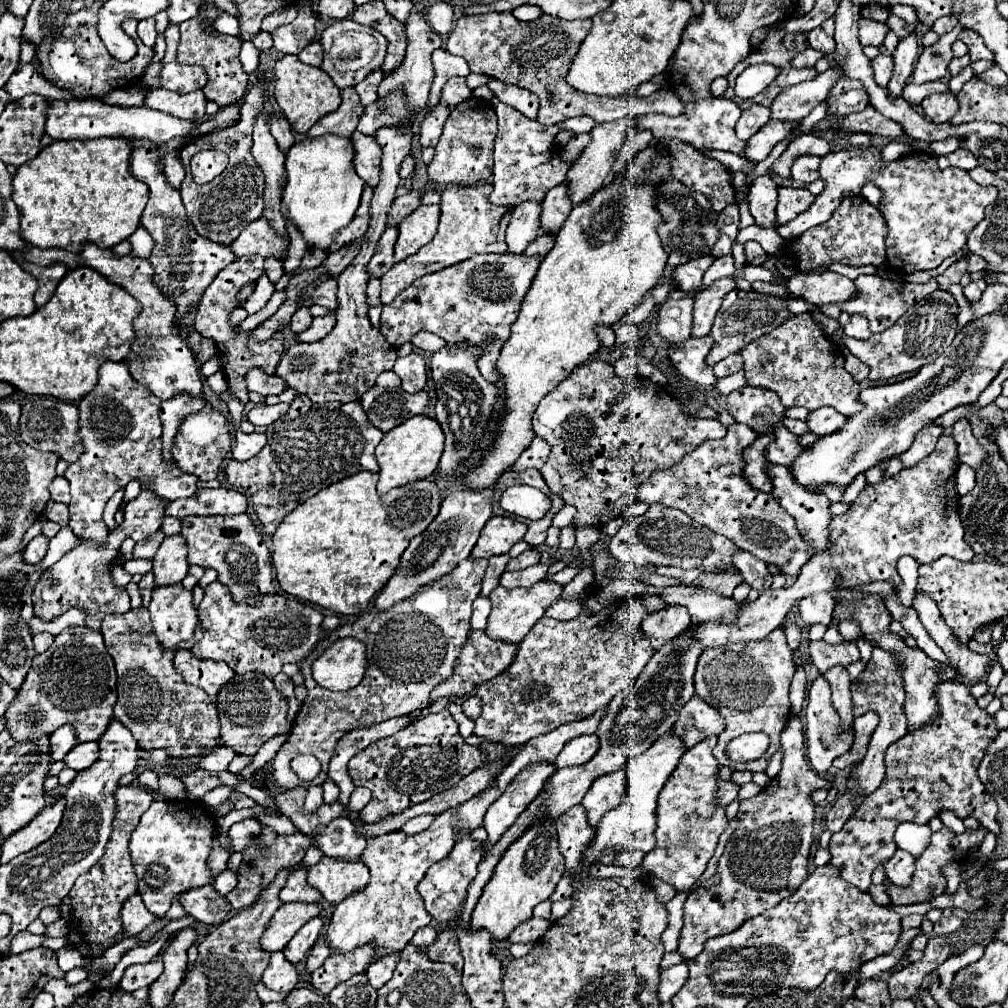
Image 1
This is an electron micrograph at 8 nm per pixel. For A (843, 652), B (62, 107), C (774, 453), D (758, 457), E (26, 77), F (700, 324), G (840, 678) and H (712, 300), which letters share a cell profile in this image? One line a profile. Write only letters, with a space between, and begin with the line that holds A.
A
B
C
D
E
F H
G

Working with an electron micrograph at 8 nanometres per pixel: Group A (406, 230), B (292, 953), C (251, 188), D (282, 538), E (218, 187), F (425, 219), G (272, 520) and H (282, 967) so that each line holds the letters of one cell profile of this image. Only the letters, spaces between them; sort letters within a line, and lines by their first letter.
A F
B
C E
D
G
H

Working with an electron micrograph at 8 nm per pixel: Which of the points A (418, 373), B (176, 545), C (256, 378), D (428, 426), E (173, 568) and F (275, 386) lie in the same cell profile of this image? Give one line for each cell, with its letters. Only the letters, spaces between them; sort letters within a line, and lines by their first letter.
A
B E
C F
D

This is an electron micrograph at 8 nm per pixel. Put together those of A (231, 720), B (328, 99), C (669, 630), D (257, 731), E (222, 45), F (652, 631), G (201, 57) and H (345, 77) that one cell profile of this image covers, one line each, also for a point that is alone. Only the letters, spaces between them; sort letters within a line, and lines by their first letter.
A D
B
C F
E G
H

